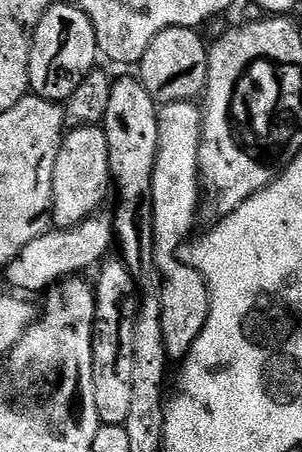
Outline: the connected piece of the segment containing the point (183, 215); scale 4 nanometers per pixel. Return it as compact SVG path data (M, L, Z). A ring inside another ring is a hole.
M196 102L166 103L158 110L159 145L157 160L151 181L153 198L153 264L161 277L161 324L163 325L163 345L167 345L170 360L180 361L195 345L203 325L207 325L209 316L209 290L201 272L190 267L179 258L179 252L186 246L189 234L197 223L197 206L203 203L203 188L197 173L197 154L201 144L201 107Z

